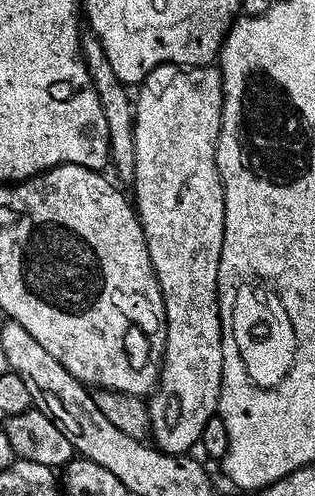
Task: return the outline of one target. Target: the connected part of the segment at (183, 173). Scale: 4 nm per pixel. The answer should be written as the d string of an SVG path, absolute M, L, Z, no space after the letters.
M159 65L138 86L140 97L134 102L135 106L135 197L133 205L138 212L140 225L144 231L145 243L151 252L152 267L155 268L157 283L160 285L164 299L164 315L167 317L167 345L164 347L162 369L159 373L158 384L147 401L147 410L151 420L150 440L156 449L165 453L187 455L191 448L199 445L201 435L205 431L205 423L216 416L219 408L219 392L223 378L223 343L225 340L225 326L219 318L219 264L221 263L221 243L223 242L223 224L225 223L225 199L223 198L223 184L217 171L215 148L221 131L223 118L223 74L211 65Z

